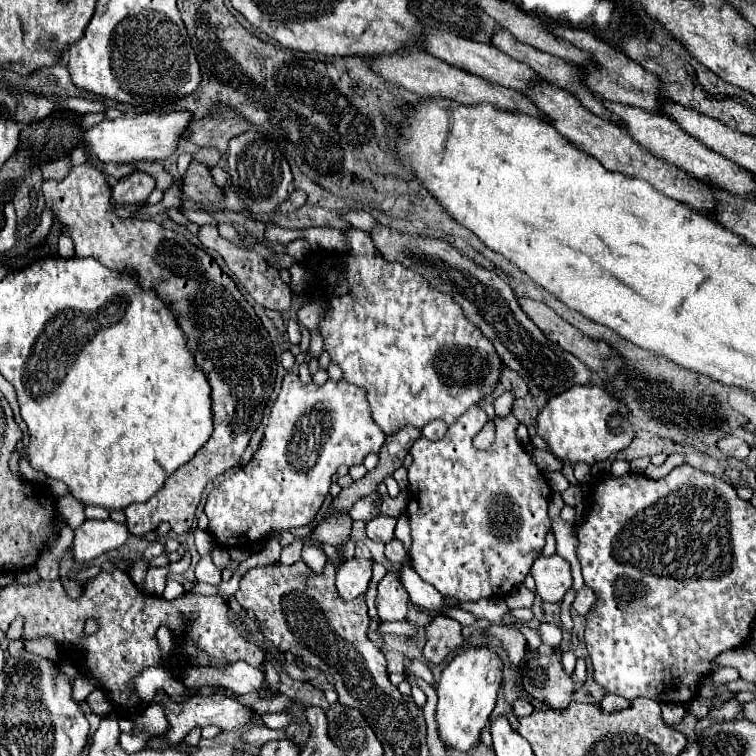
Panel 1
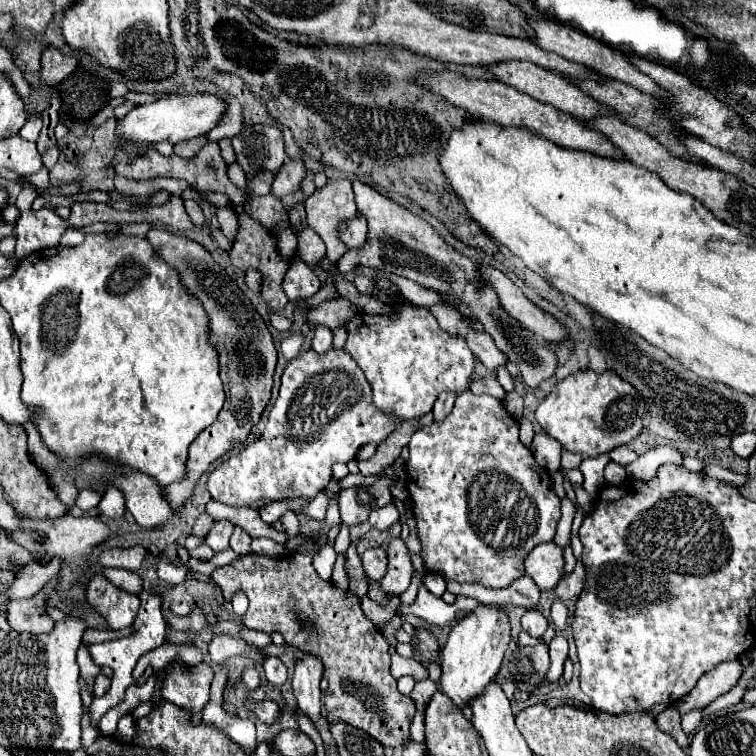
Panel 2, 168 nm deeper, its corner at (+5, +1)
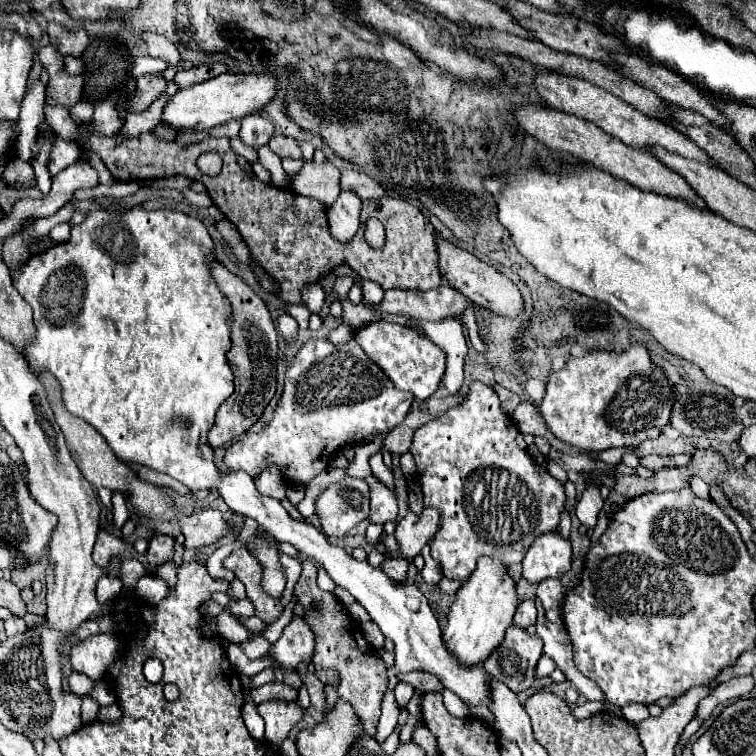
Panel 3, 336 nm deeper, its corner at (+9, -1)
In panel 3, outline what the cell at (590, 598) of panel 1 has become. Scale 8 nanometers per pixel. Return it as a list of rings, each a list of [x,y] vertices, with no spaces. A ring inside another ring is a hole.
[[[548,578],[548,580],[540,582],[540,584],[538,584],[538,590],[536,590],[536,596],[542,600],[542,606],[544,606],[546,610],[562,606],[562,602],[564,602],[562,582],[556,580],[556,578]]]

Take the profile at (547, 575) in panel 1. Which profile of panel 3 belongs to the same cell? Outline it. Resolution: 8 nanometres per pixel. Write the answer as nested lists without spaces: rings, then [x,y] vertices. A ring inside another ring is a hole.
[[[550,532],[538,536],[524,556],[522,576],[530,584],[538,584],[546,578],[560,578],[570,570],[572,546],[560,534]]]

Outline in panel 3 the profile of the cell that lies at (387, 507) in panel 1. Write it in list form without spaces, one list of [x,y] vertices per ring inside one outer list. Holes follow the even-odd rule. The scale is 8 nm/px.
[[[344,478],[328,486],[316,500],[316,516],[328,538],[344,538],[350,528],[368,518],[370,488],[364,480]]]

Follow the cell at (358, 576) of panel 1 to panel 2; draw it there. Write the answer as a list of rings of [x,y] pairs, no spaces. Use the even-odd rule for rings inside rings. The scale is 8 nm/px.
[[[372,548],[362,554],[362,566],[368,578],[382,580],[384,574],[388,572],[388,558],[384,548]]]

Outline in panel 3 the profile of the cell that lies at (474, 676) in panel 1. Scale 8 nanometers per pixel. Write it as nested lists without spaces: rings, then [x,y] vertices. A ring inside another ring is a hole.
[[[494,558],[478,560],[476,572],[456,592],[456,600],[446,616],[448,624],[442,630],[444,646],[456,658],[458,664],[466,668],[480,666],[500,646],[506,630],[512,626],[512,618],[518,606],[514,586],[516,582],[512,580],[510,572],[498,560]]]

